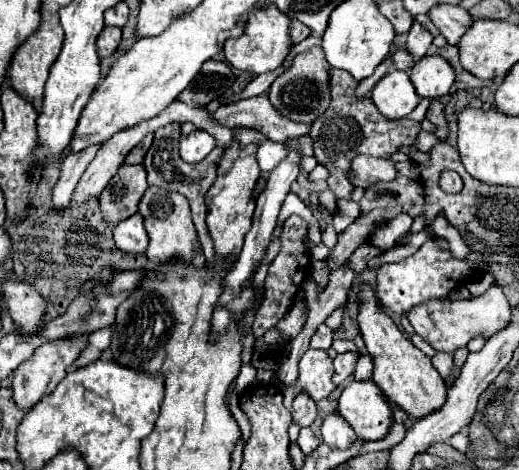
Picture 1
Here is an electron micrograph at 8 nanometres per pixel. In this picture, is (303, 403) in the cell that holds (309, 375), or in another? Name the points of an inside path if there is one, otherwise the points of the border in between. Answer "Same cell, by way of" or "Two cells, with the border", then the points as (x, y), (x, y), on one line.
Two cells, with the border (291, 412), (293, 411), (294, 400), (301, 391), (306, 391), (317, 403)

